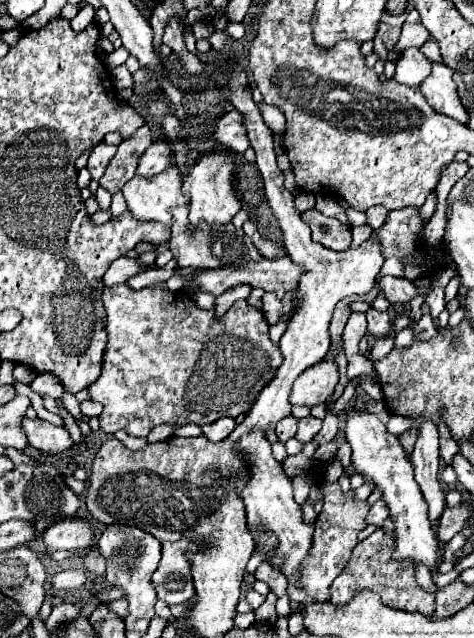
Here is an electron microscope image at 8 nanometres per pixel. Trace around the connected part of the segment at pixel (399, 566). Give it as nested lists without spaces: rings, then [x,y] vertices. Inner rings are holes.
[[[376,529],[370,537],[360,541],[354,547],[354,553],[352,553],[350,561],[346,563],[346,567],[342,569],[342,573],[330,585],[330,601],[334,605],[346,605],[346,601],[348,601],[348,597],[352,597],[352,593],[356,593],[360,589],[370,589],[370,591],[378,593],[382,597],[384,605],[388,605],[392,609],[416,611],[416,613],[430,617],[434,613],[434,593],[424,591],[416,583],[414,565],[410,561],[392,561],[390,553],[392,553],[392,535],[386,535],[384,529]]]

